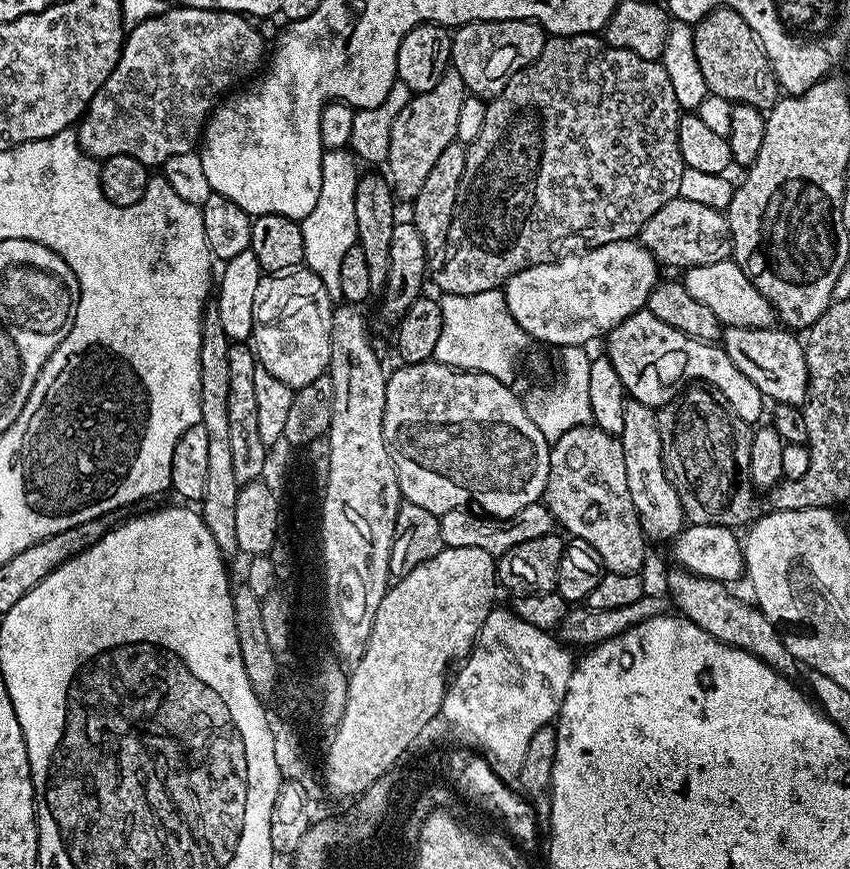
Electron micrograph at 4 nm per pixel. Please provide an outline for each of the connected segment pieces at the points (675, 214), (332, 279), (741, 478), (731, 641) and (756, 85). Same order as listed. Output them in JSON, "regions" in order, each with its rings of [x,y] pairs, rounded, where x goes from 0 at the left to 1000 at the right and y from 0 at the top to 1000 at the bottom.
{"regions":[[[[801,227],[789,229],[760,255],[754,265],[752,280],[778,305],[808,311],[816,306],[834,305],[860,296],[861,272],[858,269],[855,247],[829,235]]],[[[399,170],[392,175],[382,174],[379,182],[379,219],[374,223],[374,232],[369,232],[369,242],[365,242],[365,246],[360,246],[360,251],[353,254],[353,264],[355,265],[355,278],[358,280],[358,304],[362,312],[374,315],[374,320],[379,320],[379,325],[384,329],[384,338],[388,338],[392,348],[405,345],[402,338],[402,328],[398,311],[402,307],[402,297],[407,293],[407,288],[420,284],[416,232],[418,216],[425,205],[425,199],[419,198],[419,189],[421,184],[413,174]]],[[[828,444],[811,445],[804,453],[778,468],[772,480],[774,499],[779,504],[781,540],[791,552],[793,564],[798,564],[806,600],[811,604],[834,603],[862,610],[884,604],[891,589],[889,575],[885,572],[887,563],[882,545],[882,509],[886,494],[881,488],[864,474],[851,456]]],[[[794,656],[786,663],[785,685],[789,694],[795,695],[806,713],[816,716],[831,730],[835,730],[842,736],[848,736],[851,741],[858,741],[861,746],[872,746],[882,753],[887,753],[901,766],[906,766],[915,776],[928,780],[936,780],[944,772],[942,765],[925,748],[925,739],[918,733],[918,726],[909,720],[906,711],[888,694],[879,695],[875,690],[869,690],[855,671],[840,669],[833,664],[819,663],[816,659],[806,656]]],[[[842,9],[818,28],[814,38],[816,67],[821,67],[821,81],[826,81],[826,90],[831,90],[836,109],[852,113],[861,121],[887,122],[896,130],[902,130],[920,114],[920,102],[913,93],[906,67],[892,39],[878,30],[873,16],[858,9]]]]}

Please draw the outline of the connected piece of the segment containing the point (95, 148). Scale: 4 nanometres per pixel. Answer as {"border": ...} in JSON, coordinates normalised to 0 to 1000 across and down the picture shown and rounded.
{"border":[[[211,7],[201,9],[199,8],[186,18],[178,18],[174,23],[164,24],[156,31],[160,33],[156,37],[154,33],[149,38],[146,56],[141,59],[141,69],[136,72],[135,81],[129,85],[129,90],[125,90],[125,94],[118,100],[115,108],[111,108],[111,113],[104,119],[102,129],[93,139],[92,160],[94,169],[105,180],[113,181],[114,185],[121,186],[129,180],[152,180],[153,182],[162,182],[162,186],[175,191],[182,191],[182,189],[184,191],[192,191],[196,184],[205,182],[205,177],[219,177],[227,174],[236,165],[240,145],[251,132],[256,116],[265,109],[262,106],[267,101],[275,100],[281,92],[289,91],[295,83],[304,82],[302,84],[305,84],[312,72],[313,48],[306,41],[305,31],[293,20],[280,14],[253,14],[251,9],[213,9]]]}

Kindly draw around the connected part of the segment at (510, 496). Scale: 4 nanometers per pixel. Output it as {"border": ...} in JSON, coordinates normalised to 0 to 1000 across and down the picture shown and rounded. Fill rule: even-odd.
{"border":[[[512,413],[491,419],[472,418],[469,422],[471,425],[466,429],[456,433],[454,476],[449,486],[449,495],[461,534],[466,537],[472,572],[480,580],[492,581],[500,590],[512,589],[514,591],[528,589],[535,585],[549,586],[552,582],[559,582],[580,596],[592,596],[609,591],[609,587],[614,587],[620,580],[632,579],[639,572],[642,564],[642,550],[647,545],[647,522],[645,521],[647,507],[638,499],[638,495],[633,495],[633,490],[628,490],[628,486],[616,471],[616,460],[607,457],[601,451],[604,448],[599,443],[586,440],[586,435],[581,435],[576,430],[542,428],[541,425],[518,419]]]}

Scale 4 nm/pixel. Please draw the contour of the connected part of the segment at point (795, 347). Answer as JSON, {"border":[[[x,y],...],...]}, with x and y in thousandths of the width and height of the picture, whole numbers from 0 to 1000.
{"border":[[[878,375],[853,376],[849,382],[849,399],[859,410],[859,415],[868,422],[871,428],[887,441],[896,455],[909,464],[926,464],[942,468],[951,457],[952,428],[949,426],[948,407],[942,388],[924,380],[918,375],[907,377],[879,377]]]}

